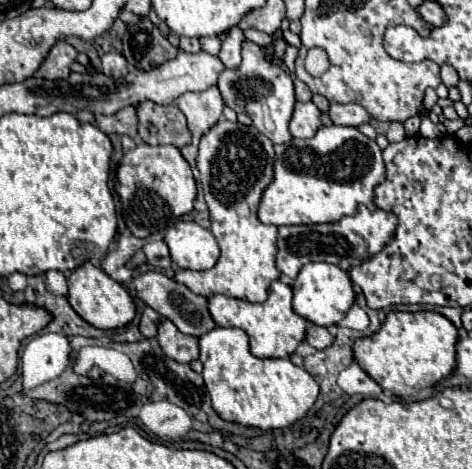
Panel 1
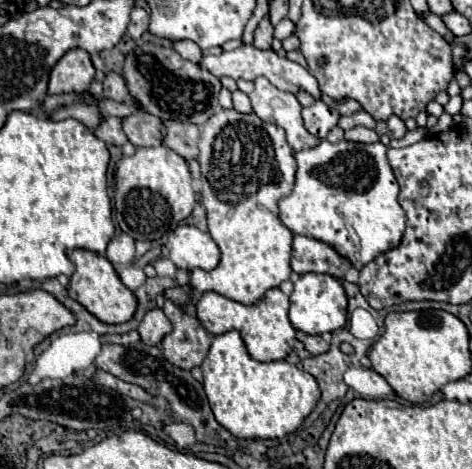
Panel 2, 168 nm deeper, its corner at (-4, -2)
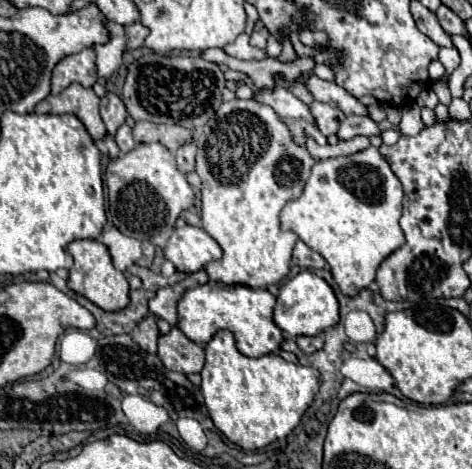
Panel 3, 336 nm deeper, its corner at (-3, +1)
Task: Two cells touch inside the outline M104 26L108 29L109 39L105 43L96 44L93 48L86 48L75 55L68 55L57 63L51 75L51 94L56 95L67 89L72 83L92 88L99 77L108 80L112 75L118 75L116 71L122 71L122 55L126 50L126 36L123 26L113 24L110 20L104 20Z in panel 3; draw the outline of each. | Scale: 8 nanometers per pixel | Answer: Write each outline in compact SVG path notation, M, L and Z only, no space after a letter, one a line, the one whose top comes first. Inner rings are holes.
M104 20L104 26L108 29L109 39L105 43L93 46L93 51L99 77L108 80L110 76L118 75L116 71L122 71L122 55L126 50L126 36L123 26L119 24Z
M93 48L83 49L60 60L51 75L51 94L64 91L72 83L92 88L99 76L95 60Z

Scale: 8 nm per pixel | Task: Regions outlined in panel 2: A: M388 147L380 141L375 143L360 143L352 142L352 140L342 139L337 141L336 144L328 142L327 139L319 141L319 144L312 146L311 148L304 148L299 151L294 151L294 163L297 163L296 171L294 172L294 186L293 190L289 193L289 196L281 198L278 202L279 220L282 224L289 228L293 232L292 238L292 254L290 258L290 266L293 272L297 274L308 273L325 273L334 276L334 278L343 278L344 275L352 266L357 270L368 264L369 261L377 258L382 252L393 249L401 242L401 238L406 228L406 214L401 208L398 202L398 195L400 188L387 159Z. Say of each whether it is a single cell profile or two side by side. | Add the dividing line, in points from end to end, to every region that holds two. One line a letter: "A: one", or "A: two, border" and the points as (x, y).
A: two, border (294, 235), (301, 233), (327, 242), (352, 265)

